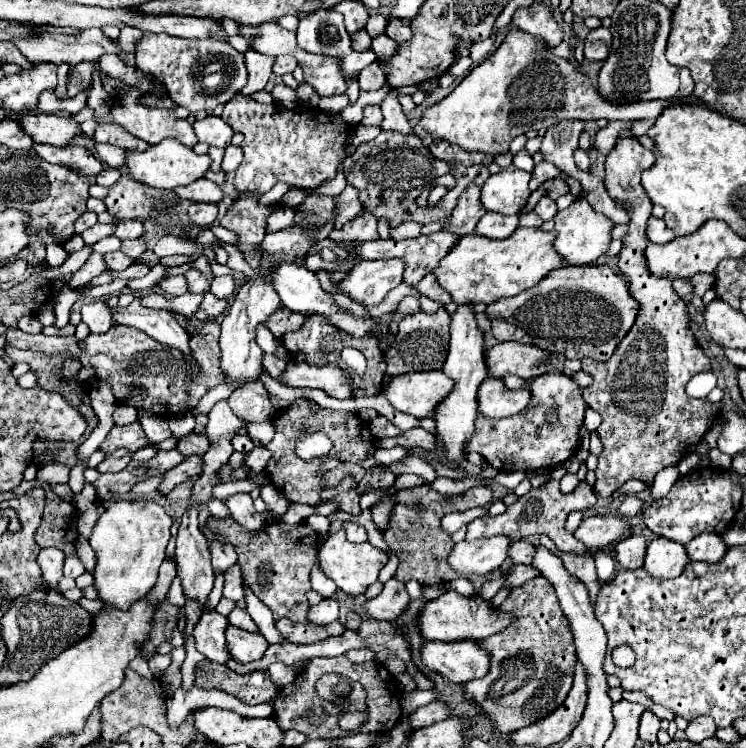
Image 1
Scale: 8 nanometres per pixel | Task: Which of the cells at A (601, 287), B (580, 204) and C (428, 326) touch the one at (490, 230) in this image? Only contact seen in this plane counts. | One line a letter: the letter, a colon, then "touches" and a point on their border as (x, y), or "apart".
A: apart
B: apart
C: apart

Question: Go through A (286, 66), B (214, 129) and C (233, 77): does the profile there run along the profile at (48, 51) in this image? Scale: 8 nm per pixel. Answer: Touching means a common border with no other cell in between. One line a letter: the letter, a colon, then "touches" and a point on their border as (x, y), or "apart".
A: apart
B: apart
C: touches (135, 42)

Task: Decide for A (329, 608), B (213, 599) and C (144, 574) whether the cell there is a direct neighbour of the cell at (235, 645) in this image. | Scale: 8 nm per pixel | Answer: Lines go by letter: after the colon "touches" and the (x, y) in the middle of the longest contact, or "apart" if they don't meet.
A: apart
B: apart
C: apart

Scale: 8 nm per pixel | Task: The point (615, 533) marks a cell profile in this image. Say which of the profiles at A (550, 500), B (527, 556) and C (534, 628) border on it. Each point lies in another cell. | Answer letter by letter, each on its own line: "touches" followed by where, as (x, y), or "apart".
A: touches (579, 540)
B: apart
C: apart

